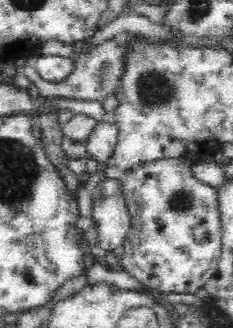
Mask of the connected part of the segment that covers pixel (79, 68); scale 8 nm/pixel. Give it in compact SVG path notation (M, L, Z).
M118 32L112 38L104 40L102 44L91 45L86 51L75 57L74 72L57 83L50 83L42 80L37 73L35 62L27 60L22 68L22 73L30 83L36 84L39 96L58 97L66 100L78 100L83 103L104 102L106 96L118 94L124 86L124 78L128 74L128 58L136 52L135 47L148 46L150 42L144 34L134 34L132 32Z

